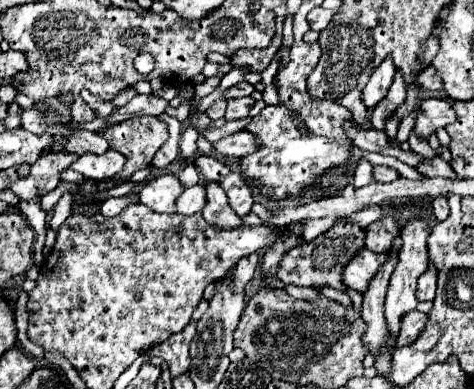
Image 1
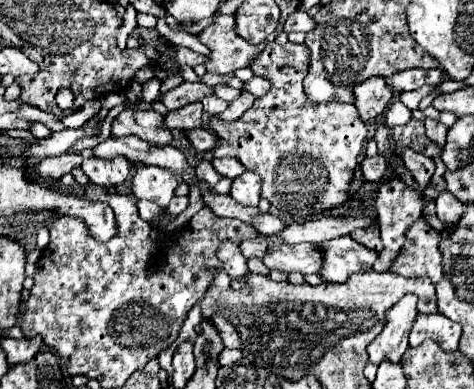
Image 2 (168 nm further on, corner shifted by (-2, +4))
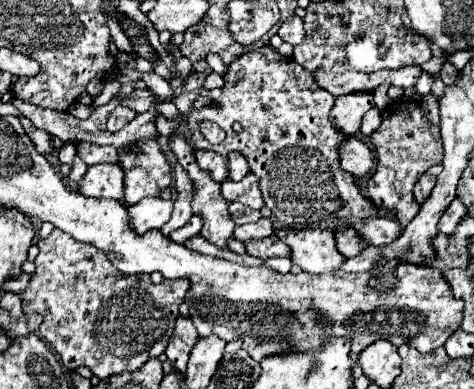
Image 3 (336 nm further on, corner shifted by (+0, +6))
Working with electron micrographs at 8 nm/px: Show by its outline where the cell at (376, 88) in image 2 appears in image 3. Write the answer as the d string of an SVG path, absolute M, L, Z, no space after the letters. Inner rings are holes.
M346 94L338 96L334 108L330 110L332 126L344 136L354 136L360 128L362 116L374 106L372 94Z

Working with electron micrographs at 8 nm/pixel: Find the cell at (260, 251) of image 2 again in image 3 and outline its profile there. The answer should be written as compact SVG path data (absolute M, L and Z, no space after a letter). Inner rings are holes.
M258 220L254 224L242 224L242 226L236 226L234 228L234 238L240 240L240 242L246 242L246 240L262 240L266 236L270 236L274 232L272 228L272 220Z

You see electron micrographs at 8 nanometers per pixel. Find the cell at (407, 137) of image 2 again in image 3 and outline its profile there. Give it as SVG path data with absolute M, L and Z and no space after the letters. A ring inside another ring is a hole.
M398 98L382 110L382 124L370 134L370 144L376 150L376 168L368 180L368 198L372 198L378 208L392 212L402 226L408 226L420 210L412 194L414 184L430 166L442 162L440 128L428 122L420 102Z

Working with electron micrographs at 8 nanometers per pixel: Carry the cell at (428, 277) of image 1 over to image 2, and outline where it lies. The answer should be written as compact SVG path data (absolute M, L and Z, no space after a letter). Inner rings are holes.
M422 218L410 226L402 258L394 262L394 272L404 278L428 278L434 284L442 280L442 254L438 250L440 232L432 230Z

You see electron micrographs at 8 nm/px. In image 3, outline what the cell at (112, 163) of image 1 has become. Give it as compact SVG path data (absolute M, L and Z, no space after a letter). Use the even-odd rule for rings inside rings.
M96 164L90 166L84 178L78 182L78 192L88 198L124 200L122 184L124 184L124 170L118 164Z

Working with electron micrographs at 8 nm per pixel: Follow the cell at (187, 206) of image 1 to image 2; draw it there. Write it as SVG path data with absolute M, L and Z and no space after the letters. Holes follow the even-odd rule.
M176 196L176 198L172 198L172 202L170 202L166 212L172 214L172 216L178 216L180 212L186 210L186 206L188 206L188 196Z

